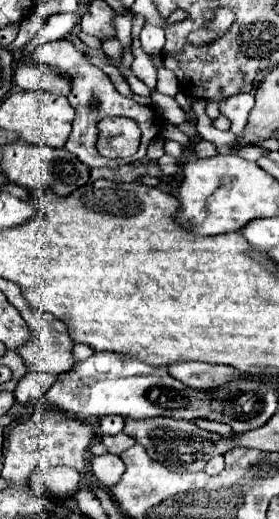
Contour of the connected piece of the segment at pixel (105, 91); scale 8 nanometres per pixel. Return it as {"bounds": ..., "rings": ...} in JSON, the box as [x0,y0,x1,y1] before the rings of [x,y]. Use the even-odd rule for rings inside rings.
{"bounds":[33,41,161,167],"rings":[[[55,41],[55,43],[49,43],[49,45],[41,45],[37,47],[37,53],[33,53],[33,59],[37,63],[43,63],[43,65],[49,65],[53,67],[55,71],[59,71],[61,75],[65,75],[71,83],[71,95],[69,95],[69,103],[71,107],[75,109],[75,121],[73,121],[73,131],[65,143],[65,149],[69,153],[73,153],[81,163],[85,163],[87,167],[119,167],[119,165],[125,165],[125,163],[135,163],[139,159],[145,157],[147,153],[147,145],[151,143],[151,139],[159,133],[159,127],[161,127],[161,119],[153,113],[151,107],[145,107],[145,105],[139,105],[127,97],[123,97],[113,81],[109,79],[109,75],[105,75],[99,67],[95,67],[87,55],[83,55],[79,49],[75,49],[71,45],[71,41]],[[115,115],[121,115],[121,117],[131,117],[139,123],[141,127],[141,145],[139,145],[139,151],[129,157],[129,159],[107,159],[107,157],[101,157],[95,149],[95,137],[97,137],[97,123],[103,119],[103,117],[115,117]]]}

